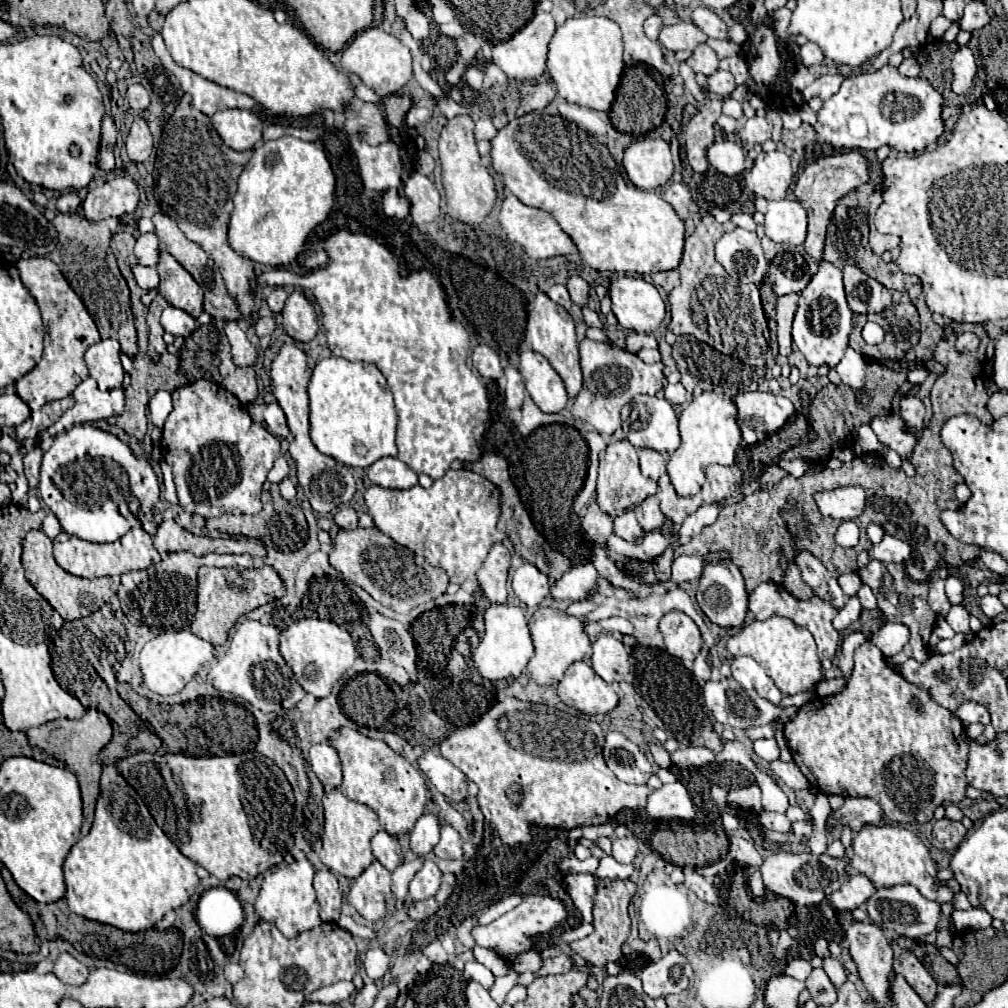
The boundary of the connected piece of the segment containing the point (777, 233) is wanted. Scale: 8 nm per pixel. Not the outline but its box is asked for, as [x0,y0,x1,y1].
[765,200,807,244]

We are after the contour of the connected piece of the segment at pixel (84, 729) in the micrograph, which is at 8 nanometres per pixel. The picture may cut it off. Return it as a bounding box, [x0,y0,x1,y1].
[27,710,111,836]

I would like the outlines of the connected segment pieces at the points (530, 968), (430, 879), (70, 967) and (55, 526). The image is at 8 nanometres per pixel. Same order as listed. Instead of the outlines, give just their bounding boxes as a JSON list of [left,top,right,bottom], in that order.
[[513,950,541,972],[409,860,441,900],[53,952,87,984],[43,510,61,540]]

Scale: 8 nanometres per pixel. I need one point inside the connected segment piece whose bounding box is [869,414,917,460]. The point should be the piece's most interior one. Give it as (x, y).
(889, 429)

